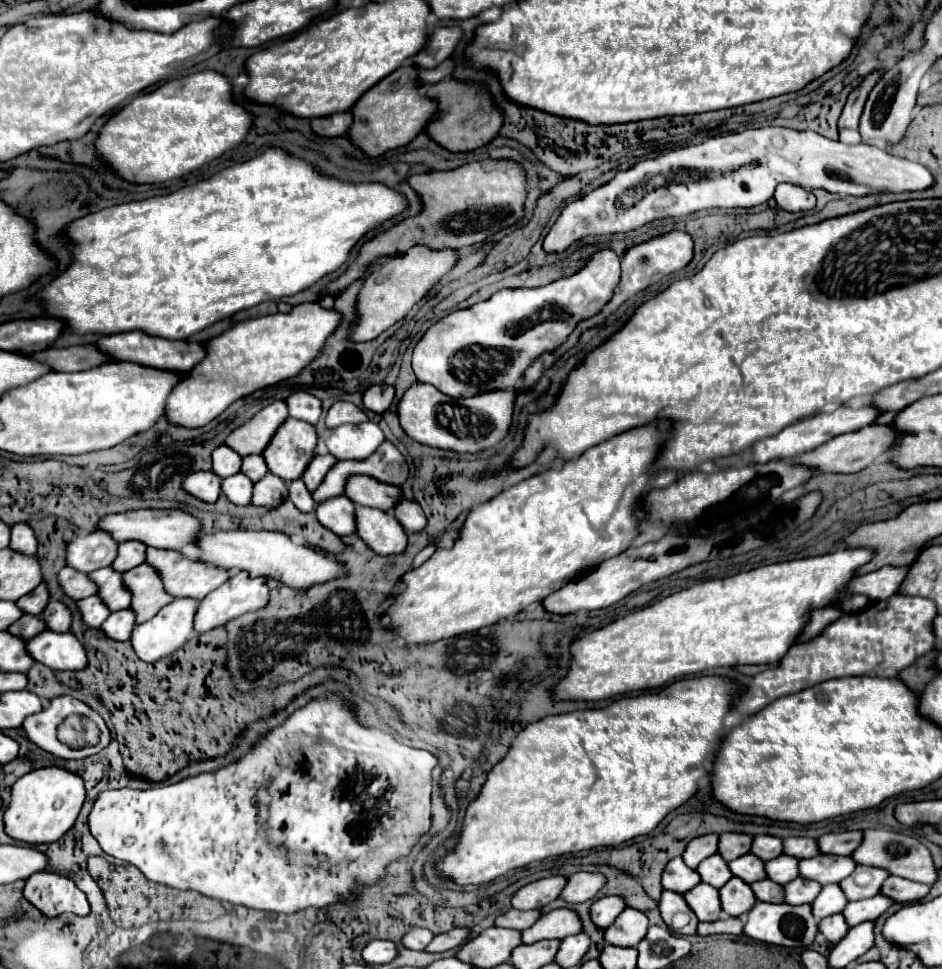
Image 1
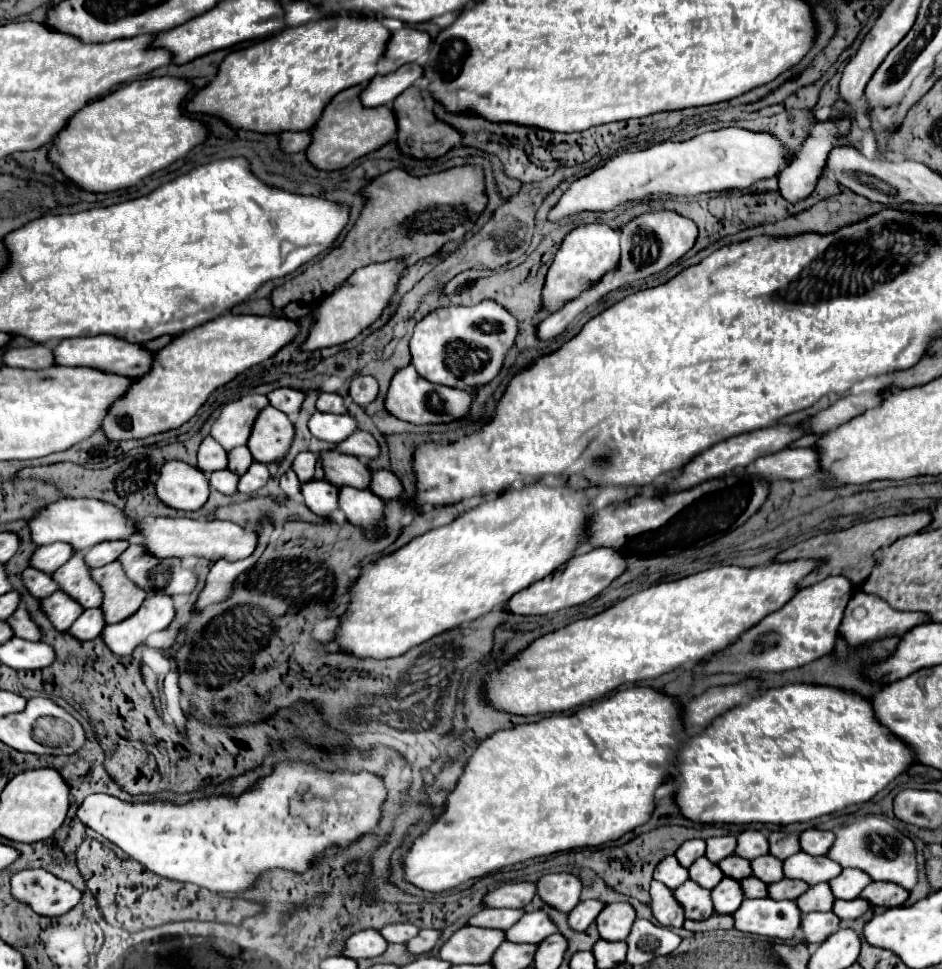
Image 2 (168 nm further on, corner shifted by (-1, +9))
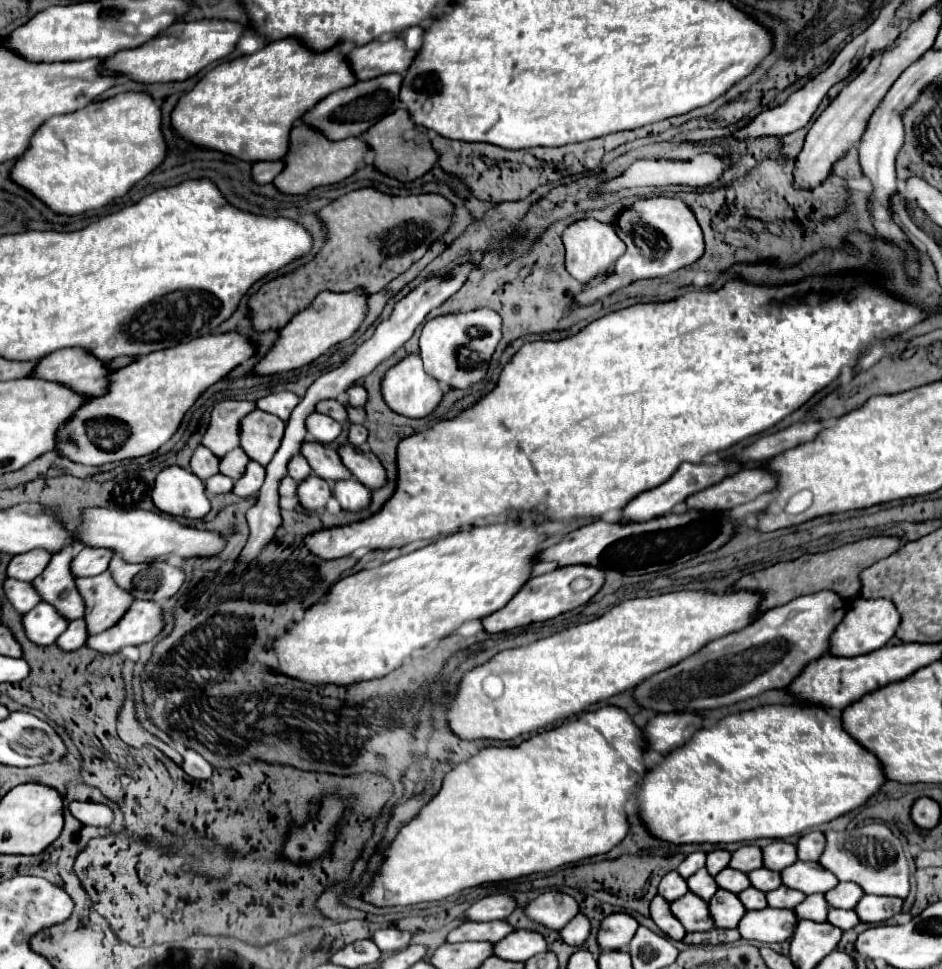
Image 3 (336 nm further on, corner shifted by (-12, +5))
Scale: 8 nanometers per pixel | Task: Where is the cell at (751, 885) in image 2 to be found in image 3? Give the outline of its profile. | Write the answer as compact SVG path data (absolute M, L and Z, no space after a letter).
M749 886L747 890L743 890L739 894L739 900L741 904L747 908L747 910L763 910L767 906L767 900L765 900L765 894L761 890L755 890L753 886Z

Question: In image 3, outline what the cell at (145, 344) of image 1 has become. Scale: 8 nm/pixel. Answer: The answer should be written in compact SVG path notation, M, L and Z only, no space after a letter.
M55 350L35 364L31 378L57 382L79 396L91 398L103 394L101 390L107 386L107 374L105 362L95 362L95 358L83 354L83 350Z

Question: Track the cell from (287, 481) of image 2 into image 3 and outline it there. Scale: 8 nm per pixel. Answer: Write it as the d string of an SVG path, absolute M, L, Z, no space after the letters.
M289 476L281 478L279 482L279 496L295 496L295 490L297 490L297 482Z

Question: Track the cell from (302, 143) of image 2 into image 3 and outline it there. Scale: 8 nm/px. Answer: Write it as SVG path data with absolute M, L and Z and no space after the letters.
M267 162L267 164L253 164L251 168L251 176L253 180L263 186L263 184L269 184L273 182L273 178L283 170L283 162Z

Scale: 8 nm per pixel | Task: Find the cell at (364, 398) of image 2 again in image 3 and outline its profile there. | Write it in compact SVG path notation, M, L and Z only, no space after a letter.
M353 384L347 388L347 394L349 394L349 404L351 406L363 406L367 402L367 390L359 384Z

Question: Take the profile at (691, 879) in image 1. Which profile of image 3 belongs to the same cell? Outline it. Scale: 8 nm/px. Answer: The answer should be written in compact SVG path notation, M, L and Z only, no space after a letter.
M669 872L667 876L663 876L661 884L659 884L659 896L667 898L667 902L675 902L677 898L685 896L689 890L687 890L687 884L683 878L679 878L677 872Z

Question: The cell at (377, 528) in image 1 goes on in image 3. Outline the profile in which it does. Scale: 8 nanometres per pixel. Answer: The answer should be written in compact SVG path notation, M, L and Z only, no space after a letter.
M353 478L333 482L331 490L337 502L341 504L341 508L345 510L361 510L369 504L369 498L371 498L371 492L361 482L355 482Z

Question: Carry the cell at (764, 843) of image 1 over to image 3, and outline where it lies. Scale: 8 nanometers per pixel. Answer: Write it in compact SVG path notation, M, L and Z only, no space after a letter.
M741 846L739 850L735 850L731 854L729 868L749 874L751 870L757 870L761 866L763 866L763 858L761 858L761 848L757 848L757 846Z

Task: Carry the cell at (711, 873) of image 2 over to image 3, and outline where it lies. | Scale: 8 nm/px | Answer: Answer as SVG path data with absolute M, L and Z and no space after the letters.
M697 870L697 874L693 874L691 878L687 878L687 886L689 886L689 892L697 894L699 898L703 898L705 902L711 900L711 896L717 892L717 886L715 886L715 880L707 874L707 870Z

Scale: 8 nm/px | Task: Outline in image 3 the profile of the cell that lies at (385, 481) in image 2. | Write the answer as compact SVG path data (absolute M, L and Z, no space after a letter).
M341 444L337 448L337 454L343 462L343 466L357 478L363 486L367 488L379 488L385 484L385 470L379 462L379 458L371 452L365 452L363 448L351 446L351 444Z

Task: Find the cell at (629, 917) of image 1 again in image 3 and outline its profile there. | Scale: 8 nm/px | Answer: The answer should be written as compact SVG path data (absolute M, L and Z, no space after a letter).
M611 914L611 916L603 918L601 928L597 932L599 948L603 952L605 950L623 950L631 942L637 926L639 924L629 914Z

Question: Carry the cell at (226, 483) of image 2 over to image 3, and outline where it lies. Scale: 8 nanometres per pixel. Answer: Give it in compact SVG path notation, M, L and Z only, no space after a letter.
M215 474L215 476L207 478L203 484L205 484L205 492L209 496L211 494L227 494L233 488L233 480L227 478L227 476L223 476L223 474Z

